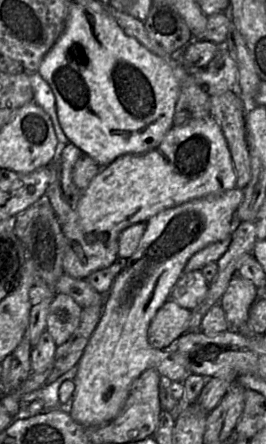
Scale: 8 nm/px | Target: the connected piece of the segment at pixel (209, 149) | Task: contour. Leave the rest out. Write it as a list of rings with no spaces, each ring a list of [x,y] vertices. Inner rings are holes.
[[[212,116],[202,119],[192,120],[185,125],[173,126],[156,148],[144,154],[122,155],[116,158],[113,162],[109,163],[108,165],[101,167],[98,174],[90,182],[89,186],[83,192],[81,192],[81,197],[79,198],[75,209],[72,208],[71,216],[69,217],[67,223],[62,226],[62,232],[68,241],[67,250],[63,259],[63,269],[65,274],[68,274],[77,279],[85,279],[94,271],[110,266],[118,257],[117,252],[118,252],[119,234],[121,233],[122,230],[124,230],[128,226],[139,222],[146,223],[151,217],[157,215],[158,213],[164,210],[182,205],[194,199],[203,198],[210,194],[231,190],[235,188],[235,186],[236,186],[236,172],[232,162],[231,154],[220,126]]]

